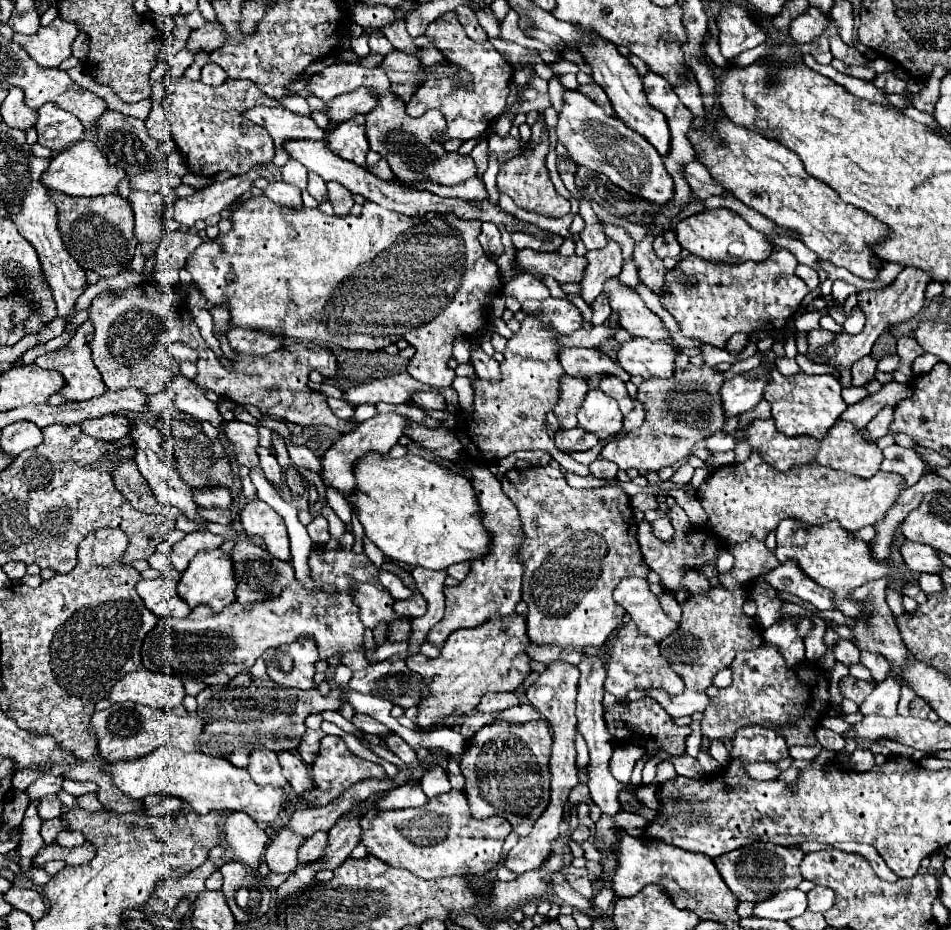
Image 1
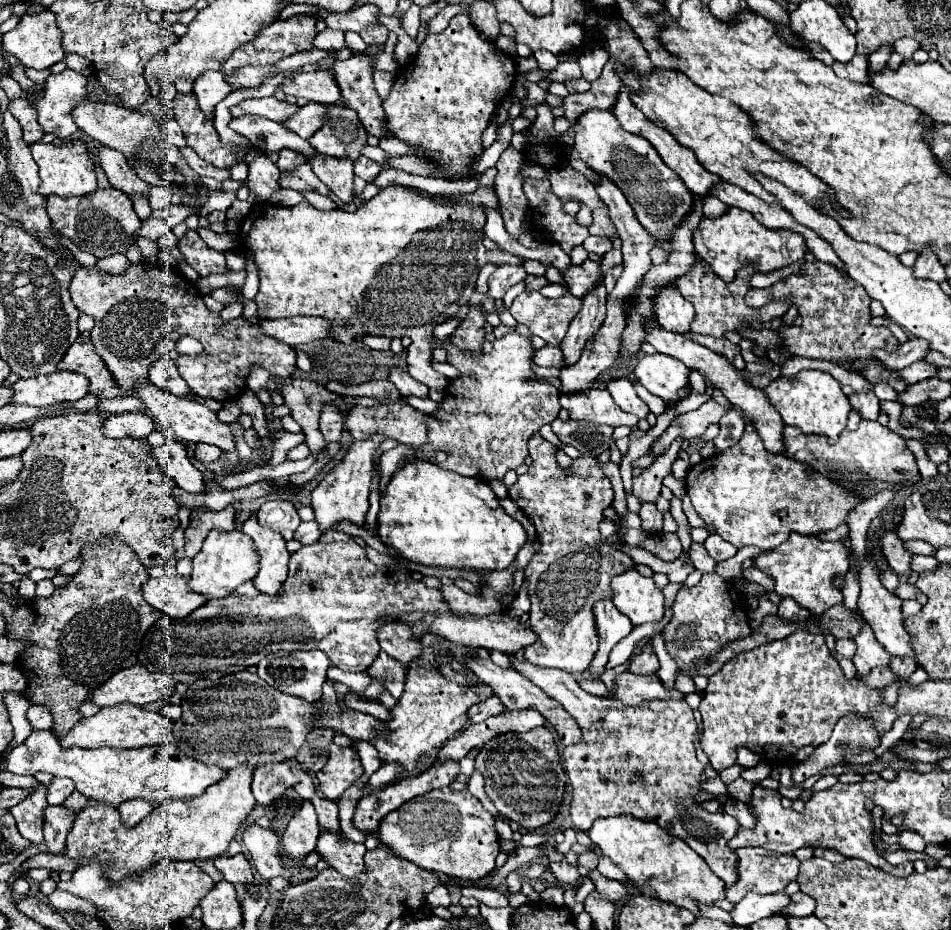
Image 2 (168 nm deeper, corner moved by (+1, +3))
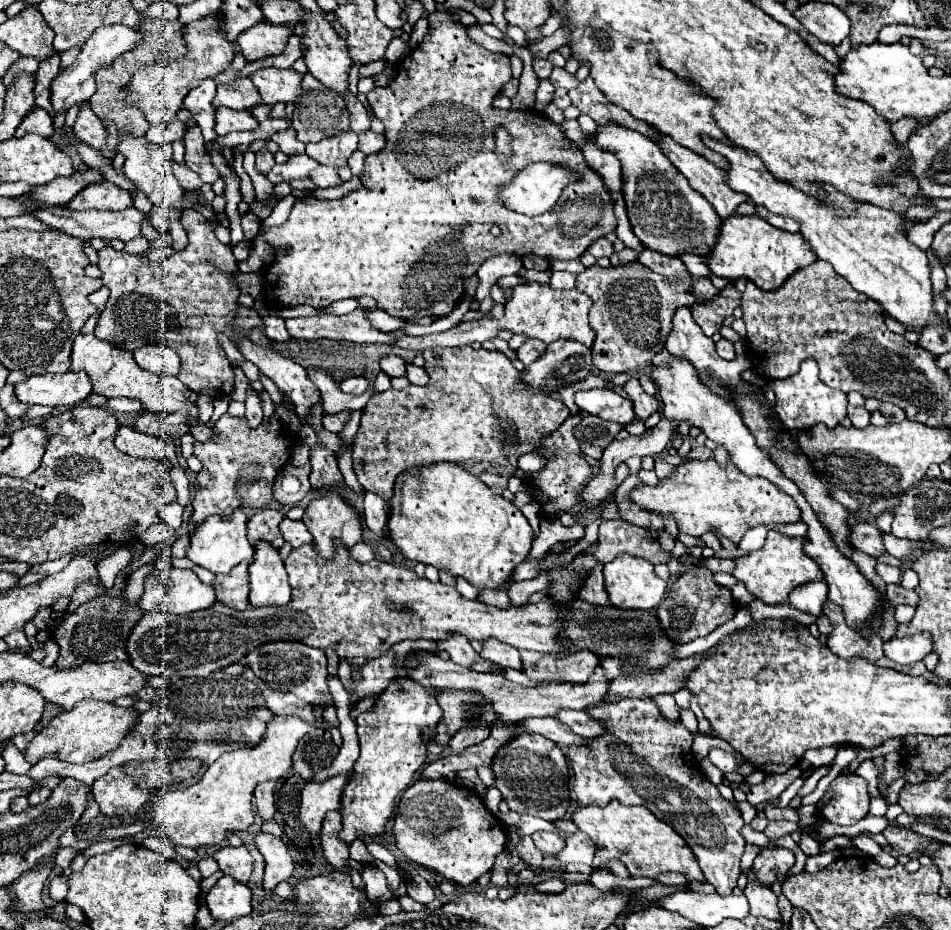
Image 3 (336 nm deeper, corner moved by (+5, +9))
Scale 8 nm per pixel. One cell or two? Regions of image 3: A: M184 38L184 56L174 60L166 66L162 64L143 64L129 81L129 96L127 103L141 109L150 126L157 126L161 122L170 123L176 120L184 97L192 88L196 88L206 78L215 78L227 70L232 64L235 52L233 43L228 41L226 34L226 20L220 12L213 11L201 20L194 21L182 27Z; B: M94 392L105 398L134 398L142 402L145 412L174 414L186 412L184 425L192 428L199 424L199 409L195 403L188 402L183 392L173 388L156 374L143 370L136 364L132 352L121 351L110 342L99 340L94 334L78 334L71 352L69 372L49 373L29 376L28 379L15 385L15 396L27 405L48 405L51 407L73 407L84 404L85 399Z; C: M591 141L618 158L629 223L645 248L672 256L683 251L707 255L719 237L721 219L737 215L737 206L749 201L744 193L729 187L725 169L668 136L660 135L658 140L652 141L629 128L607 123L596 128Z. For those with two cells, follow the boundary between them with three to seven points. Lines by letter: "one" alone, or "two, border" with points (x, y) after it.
A: one
B: two, border (70, 369), (82, 370), (88, 376), (93, 391)
C: two, border (655, 141), (654, 143), (657, 147), (686, 178), (687, 182), (709, 203), (720, 219)

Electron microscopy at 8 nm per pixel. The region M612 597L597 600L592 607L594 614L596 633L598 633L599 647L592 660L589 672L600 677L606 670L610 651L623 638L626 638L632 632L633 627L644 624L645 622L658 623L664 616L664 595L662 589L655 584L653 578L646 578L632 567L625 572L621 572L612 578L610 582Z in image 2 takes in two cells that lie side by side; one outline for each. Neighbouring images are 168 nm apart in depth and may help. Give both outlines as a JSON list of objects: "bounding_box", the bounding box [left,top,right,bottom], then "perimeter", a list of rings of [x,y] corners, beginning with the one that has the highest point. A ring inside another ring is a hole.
[{"bounding_box":[611,567,664,627],"perimeter":[[[632,567],[612,578],[611,601],[630,618],[633,627],[645,622],[658,623],[664,616],[664,595],[653,578],[646,578]]]},{"bounding_box":[589,598,633,678],"perimeter":[[[609,598],[597,600],[592,607],[592,613],[595,618],[599,647],[589,672],[598,678],[606,670],[610,651],[632,632],[633,625],[630,623],[630,618],[622,614]]]}]

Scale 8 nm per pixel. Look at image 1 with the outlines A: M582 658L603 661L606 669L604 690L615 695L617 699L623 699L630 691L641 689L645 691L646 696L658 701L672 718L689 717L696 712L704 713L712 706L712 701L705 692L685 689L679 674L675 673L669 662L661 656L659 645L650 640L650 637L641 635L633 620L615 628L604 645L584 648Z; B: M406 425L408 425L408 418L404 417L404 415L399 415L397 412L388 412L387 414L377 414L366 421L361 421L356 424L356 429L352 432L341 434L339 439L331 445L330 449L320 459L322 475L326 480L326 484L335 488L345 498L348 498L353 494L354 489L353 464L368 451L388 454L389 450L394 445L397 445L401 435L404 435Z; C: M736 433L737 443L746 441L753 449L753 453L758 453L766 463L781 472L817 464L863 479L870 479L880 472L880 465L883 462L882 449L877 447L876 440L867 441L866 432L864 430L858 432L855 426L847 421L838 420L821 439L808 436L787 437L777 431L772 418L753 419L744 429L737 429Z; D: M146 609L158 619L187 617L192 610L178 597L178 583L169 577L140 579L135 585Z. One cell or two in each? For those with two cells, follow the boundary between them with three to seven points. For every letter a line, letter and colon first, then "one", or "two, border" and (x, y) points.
A: two, border (684, 688), (675, 695), (670, 695), (663, 689), (658, 688), (650, 688), (645, 692)
B: one
C: one
D: one

